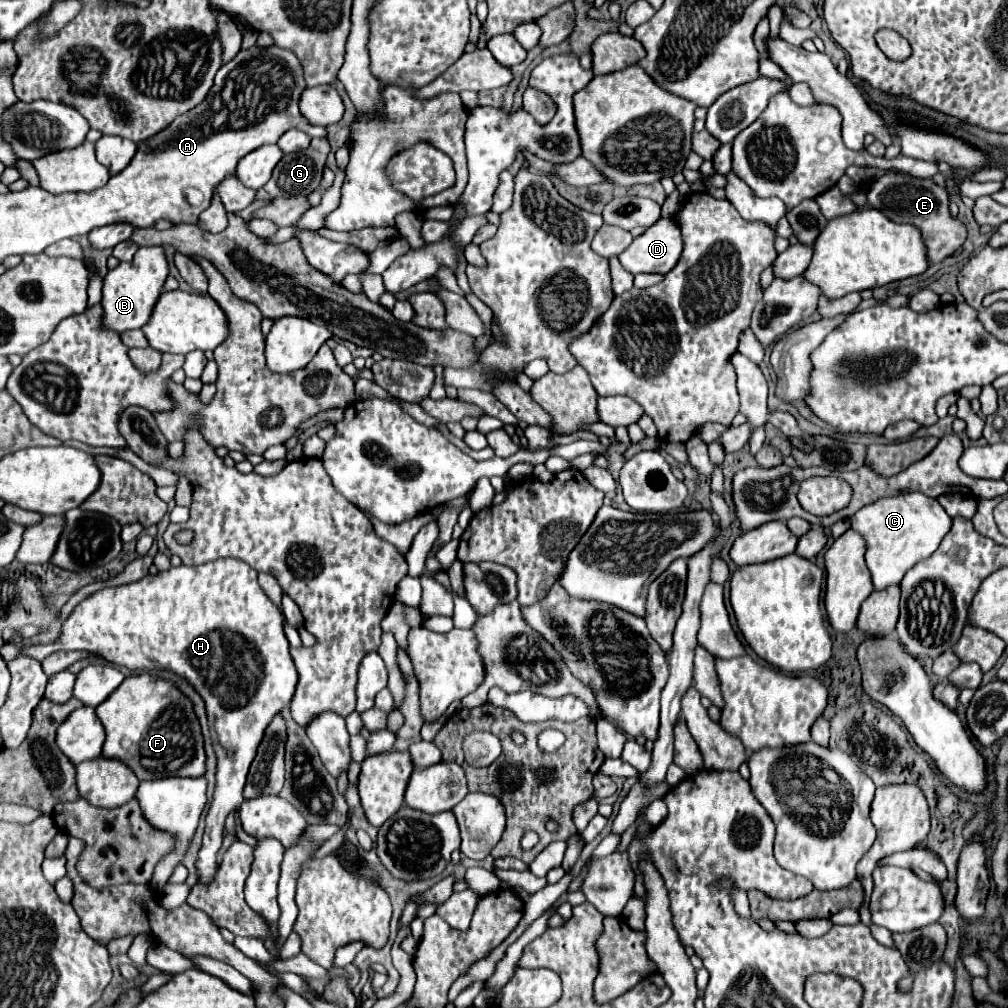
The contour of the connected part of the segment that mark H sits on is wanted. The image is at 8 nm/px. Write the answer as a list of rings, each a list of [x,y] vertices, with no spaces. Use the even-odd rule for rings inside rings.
[[[224,559],[198,567],[170,567],[164,573],[146,575],[144,579],[128,585],[108,587],[86,597],[62,625],[62,635],[52,643],[52,653],[58,649],[84,649],[96,651],[96,655],[106,661],[128,667],[130,671],[150,671],[150,667],[172,671],[184,677],[206,703],[208,727],[216,735],[216,739],[212,739],[216,751],[216,787],[206,815],[204,843],[196,863],[200,881],[212,881],[218,865],[216,851],[222,843],[224,819],[244,801],[242,789],[264,729],[278,711],[290,705],[298,683],[298,671],[284,635],[282,611],[264,595],[256,575],[258,573],[246,563],[238,563],[238,559]]]

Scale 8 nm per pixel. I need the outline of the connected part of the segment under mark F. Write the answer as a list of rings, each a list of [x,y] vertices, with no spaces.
[[[148,673],[126,677],[126,681],[96,707],[96,715],[106,731],[102,755],[128,765],[140,781],[204,775],[206,755],[200,725],[192,703],[174,683]]]

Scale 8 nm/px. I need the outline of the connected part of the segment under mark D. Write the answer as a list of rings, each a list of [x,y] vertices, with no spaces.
[[[658,219],[640,237],[636,237],[620,255],[620,263],[632,275],[668,273],[682,253],[680,227],[674,219]]]

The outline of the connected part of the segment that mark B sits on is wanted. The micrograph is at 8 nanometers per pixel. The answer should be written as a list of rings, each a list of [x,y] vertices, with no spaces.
[[[140,247],[132,259],[132,263],[120,263],[116,269],[108,271],[102,285],[102,307],[104,307],[104,325],[122,333],[124,329],[140,329],[152,307],[162,293],[162,285],[168,277],[168,259],[164,247]]]

